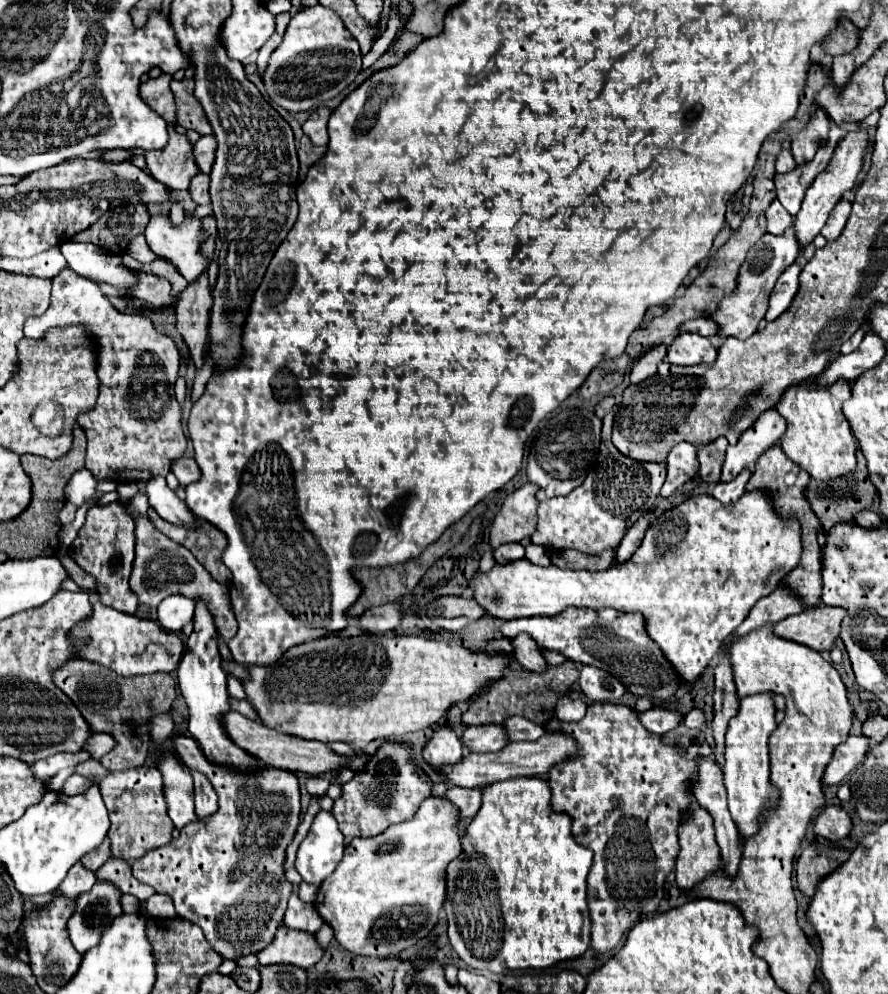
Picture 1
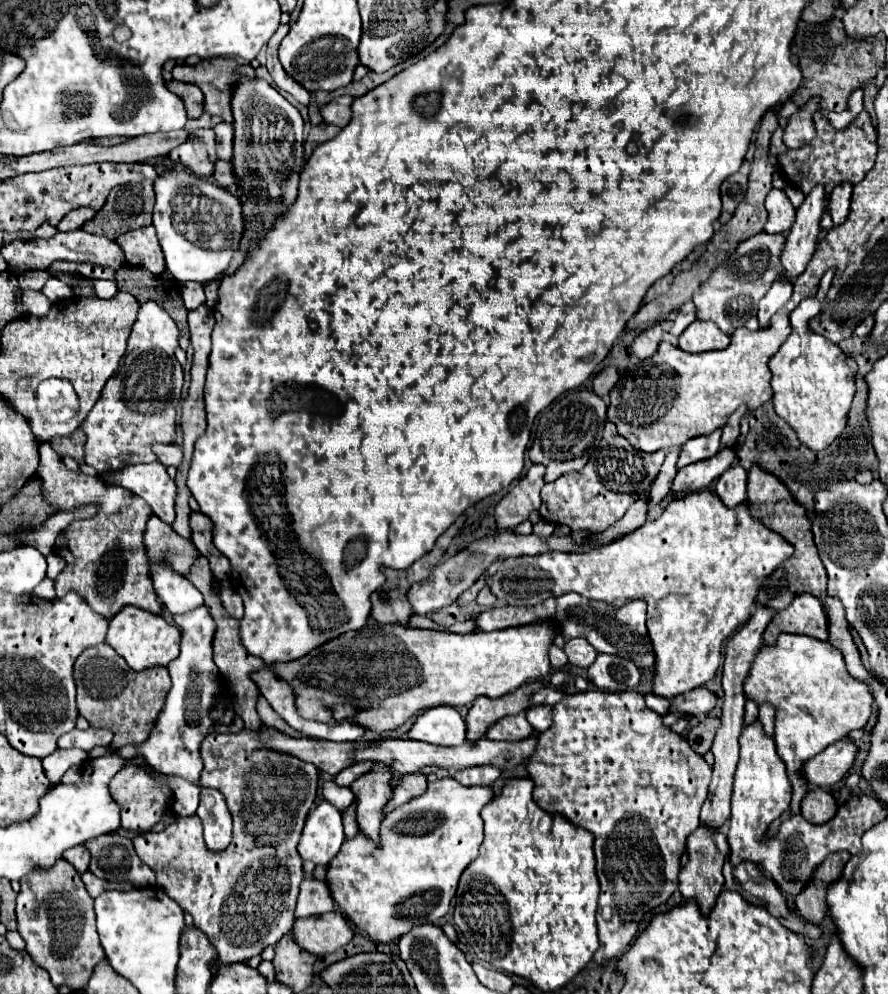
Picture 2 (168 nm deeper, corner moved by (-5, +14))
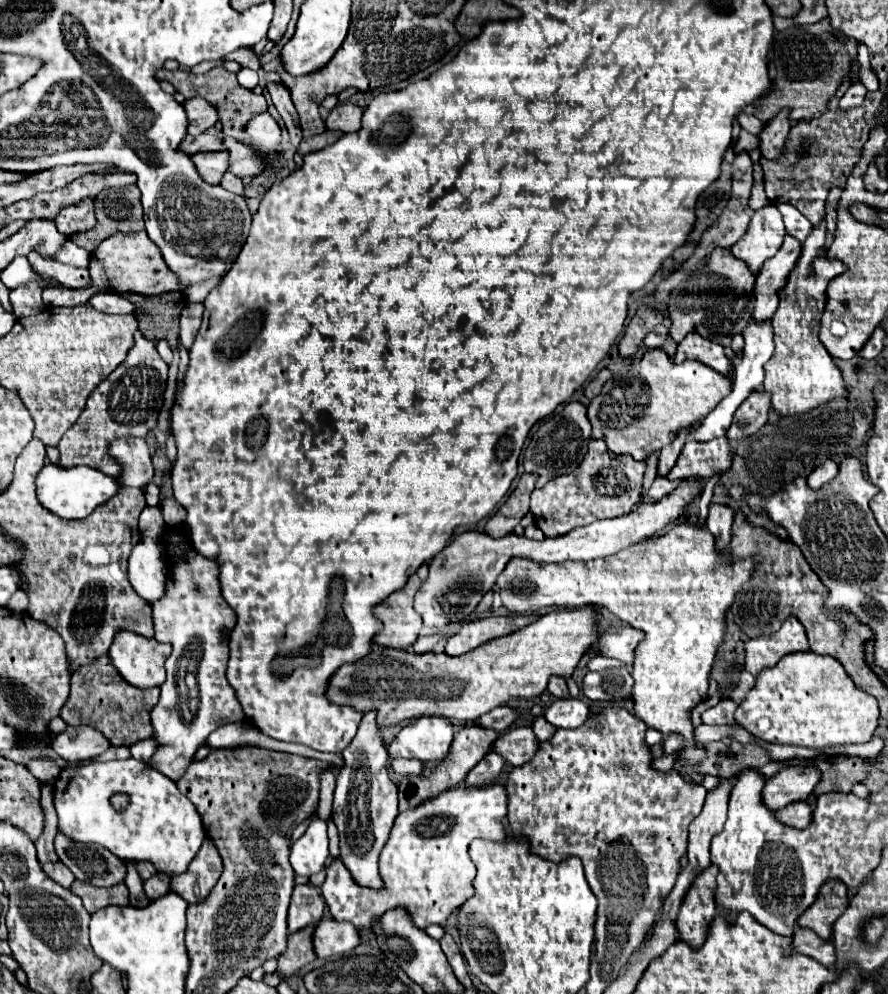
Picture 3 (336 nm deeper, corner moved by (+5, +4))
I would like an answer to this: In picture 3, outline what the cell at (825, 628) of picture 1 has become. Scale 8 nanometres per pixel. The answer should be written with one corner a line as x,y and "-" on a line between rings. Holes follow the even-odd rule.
790,616
778,632
758,636
746,644
744,668
756,676
758,670
774,666
784,654
806,650
810,650
806,630
794,616

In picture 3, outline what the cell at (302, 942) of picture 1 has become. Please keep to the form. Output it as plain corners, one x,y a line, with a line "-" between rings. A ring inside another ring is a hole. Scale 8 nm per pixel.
322,920
314,930
314,952
320,960
330,956
346,956
358,944
360,936
358,930
350,922
336,922
336,920

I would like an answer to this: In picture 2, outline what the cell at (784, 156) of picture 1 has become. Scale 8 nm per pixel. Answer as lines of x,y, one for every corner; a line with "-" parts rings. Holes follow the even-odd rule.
776,128
774,134
772,134
772,140
770,140
770,154
772,156
778,156
780,152
786,152
786,146
782,142
782,134
784,134
782,128

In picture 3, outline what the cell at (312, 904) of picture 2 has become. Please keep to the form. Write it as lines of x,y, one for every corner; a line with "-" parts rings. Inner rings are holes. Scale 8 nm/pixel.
296,884
288,912
288,932
296,932
302,930
304,926
320,922
322,914
324,914
324,900
316,890
316,886

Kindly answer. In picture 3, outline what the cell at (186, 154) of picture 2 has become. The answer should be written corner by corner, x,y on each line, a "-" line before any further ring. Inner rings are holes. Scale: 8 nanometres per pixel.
198,152
190,156
198,174
208,184
218,184
228,168
228,154
224,152

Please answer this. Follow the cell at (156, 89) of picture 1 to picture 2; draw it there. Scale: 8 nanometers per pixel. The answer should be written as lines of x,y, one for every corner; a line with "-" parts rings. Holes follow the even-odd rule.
176,80
168,82
166,86
184,100
190,118
200,118
204,114
204,94
202,94
202,90
198,86
176,82

